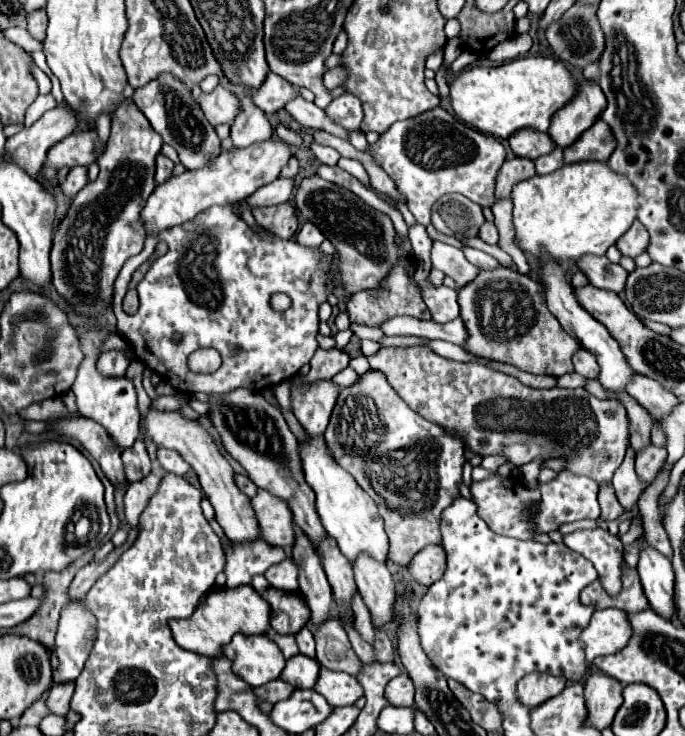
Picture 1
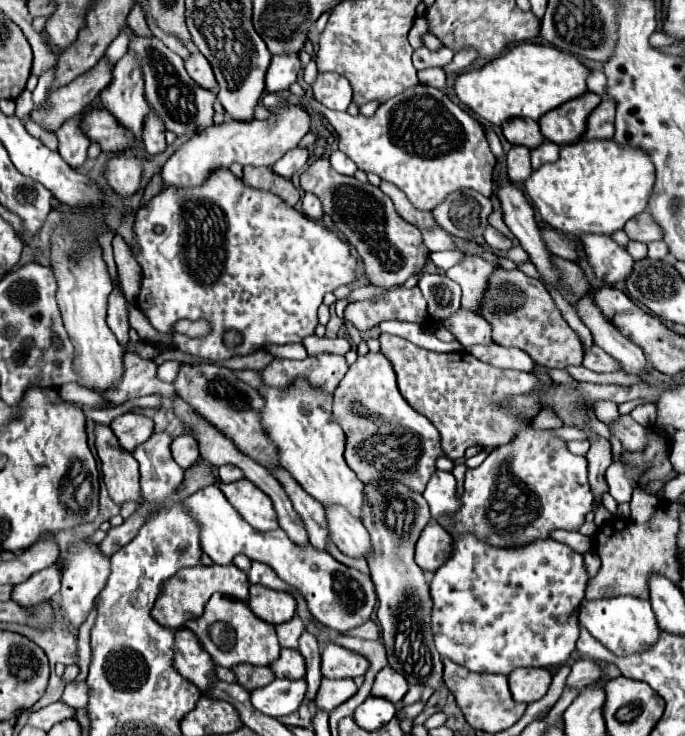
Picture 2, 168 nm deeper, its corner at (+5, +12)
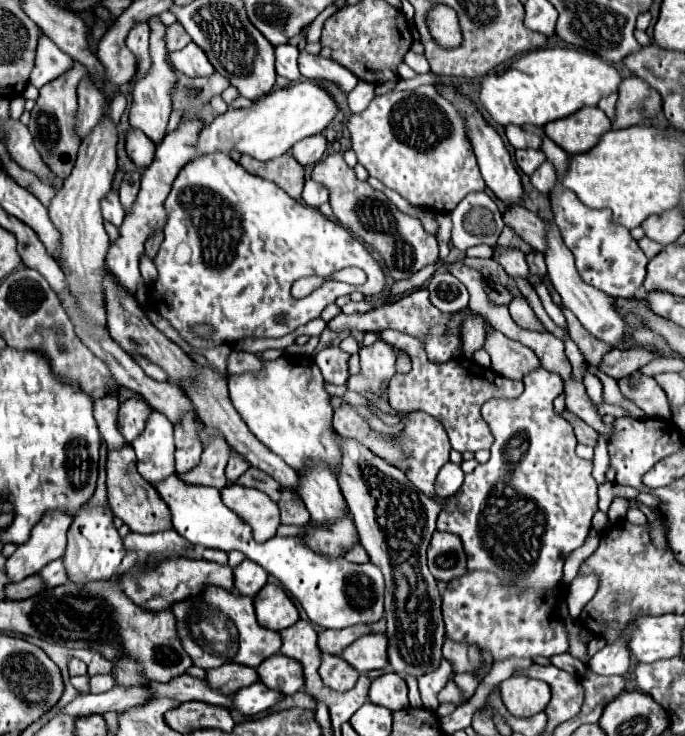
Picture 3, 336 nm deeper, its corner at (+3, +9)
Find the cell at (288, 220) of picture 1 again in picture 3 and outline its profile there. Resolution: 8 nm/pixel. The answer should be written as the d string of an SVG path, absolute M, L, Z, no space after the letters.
M284 153L280 159L270 159L268 163L260 163L256 159L248 159L248 155L242 155L240 165L252 175L280 185L292 199L302 199L304 169L296 163L296 159L290 159L288 153Z

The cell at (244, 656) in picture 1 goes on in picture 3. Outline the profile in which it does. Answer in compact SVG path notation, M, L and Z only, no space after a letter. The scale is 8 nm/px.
M218 587L202 593L196 601L188 599L184 603L176 603L176 607L172 607L172 613L178 619L180 641L184 643L184 649L188 651L196 667L216 669L222 663L258 667L264 659L280 651L280 633L260 627L250 597L236 595Z

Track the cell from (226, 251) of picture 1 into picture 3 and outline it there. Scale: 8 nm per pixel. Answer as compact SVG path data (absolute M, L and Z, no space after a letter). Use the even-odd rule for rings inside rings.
M216 153L216 155L204 155L204 159L194 159L190 163L184 165L184 169L180 171L180 175L176 177L174 185L172 185L172 191L170 195L166 197L164 201L164 207L166 207L166 213L168 213L168 221L164 225L164 241L158 249L158 255L154 257L154 265L158 269L158 277L152 285L148 285L148 307L152 311L156 311L158 315L162 315L178 333L180 337L190 343L192 347L196 349L212 349L212 347L218 347L218 345L236 345L236 341L244 339L244 337L272 337L272 339L278 339L278 337L284 337L288 333L292 333L294 329L298 329L300 325L306 325L308 321L312 319L318 319L322 309L330 303L336 301L336 297L340 295L348 295L352 291L360 291L364 295L376 295L384 289L384 271L380 267L380 263L368 253L368 249L348 231L344 229L342 225L326 219L318 209L312 209L308 205L302 205L300 201L294 201L286 191L282 191L278 185L266 181L266 179L260 179L260 177L254 177L250 173L244 171L242 165L238 165L236 161L232 161L228 155L224 153ZM344 267L360 267L364 273L366 273L366 283L360 285L360 287L354 287L354 285L348 285L348 283L340 283L340 281L334 281L334 279L328 279L322 283L322 287L318 287L316 291L312 291L308 297L302 297L302 299L294 299L292 293L290 293L290 287L296 279L300 277L308 277L308 275L316 275L316 277L330 277L334 271L340 271ZM198 323L208 323L214 327L214 337L212 339L198 339L194 337L192 333L192 325L198 325Z

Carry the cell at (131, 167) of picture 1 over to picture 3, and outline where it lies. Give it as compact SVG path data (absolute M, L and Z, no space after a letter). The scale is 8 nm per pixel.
M136 23L136 27L132 27L132 31L128 33L128 39L126 39L126 45L128 49L134 53L138 65L136 65L136 75L132 77L132 81L128 83L128 93L132 93L134 85L146 77L146 73L150 71L152 67L152 61L150 61L150 53L148 53L148 39L150 39L150 27L148 23Z

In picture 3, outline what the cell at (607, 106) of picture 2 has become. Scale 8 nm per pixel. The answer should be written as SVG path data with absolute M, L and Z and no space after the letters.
M638 77L622 79L612 129L628 129L632 125L648 123L652 121L652 115L660 113L662 99L652 87L648 87L648 83L642 83Z

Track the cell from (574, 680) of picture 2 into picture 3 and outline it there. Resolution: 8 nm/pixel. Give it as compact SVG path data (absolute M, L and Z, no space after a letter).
M606 645L588 661L590 671L596 675L624 675L628 671L628 665L630 665L628 651L616 645Z

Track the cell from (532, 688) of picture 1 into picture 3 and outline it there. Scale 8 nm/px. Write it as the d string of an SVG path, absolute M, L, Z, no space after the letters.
M520 675L510 677L500 683L504 705L508 705L508 711L516 717L528 717L536 715L546 709L550 703L550 687L544 681L536 681L532 677Z

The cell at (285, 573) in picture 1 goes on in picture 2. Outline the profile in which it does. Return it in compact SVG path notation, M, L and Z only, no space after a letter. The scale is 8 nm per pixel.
M252 562L250 570L248 570L248 582L250 584L264 584L266 588L274 588L274 590L288 590L288 592L296 592L292 586L284 584L270 566L262 564L262 562Z

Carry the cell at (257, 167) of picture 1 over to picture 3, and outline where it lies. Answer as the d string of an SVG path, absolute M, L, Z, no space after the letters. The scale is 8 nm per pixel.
M300 81L290 85L288 89L272 91L264 99L258 99L250 109L228 109L224 115L218 115L210 125L200 131L196 141L196 157L216 151L238 151L258 161L270 161L274 157L284 155L292 147L292 143L296 143L290 149L290 155L302 167L312 167L322 159L326 151L326 139L322 137L322 133L316 131L326 129L326 125L334 119L336 113L336 103L328 97L324 89L320 89L316 83Z

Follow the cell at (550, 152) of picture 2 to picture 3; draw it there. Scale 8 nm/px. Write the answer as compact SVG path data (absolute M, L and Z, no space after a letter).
M544 161L532 175L530 181L540 193L548 193L548 187L552 187L552 179L556 179L556 169L550 161Z

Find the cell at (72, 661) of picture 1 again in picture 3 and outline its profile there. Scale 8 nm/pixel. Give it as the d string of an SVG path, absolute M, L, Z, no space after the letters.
M82 507L80 515L76 515L76 519L72 521L68 529L66 553L62 557L70 583L86 585L92 581L108 581L116 573L124 557L124 545L118 531L112 525L112 517L114 515L108 507Z

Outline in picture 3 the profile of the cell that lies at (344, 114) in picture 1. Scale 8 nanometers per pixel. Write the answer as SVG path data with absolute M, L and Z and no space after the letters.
M306 51L300 55L300 73L310 81L330 81L338 85L344 95L348 95L358 83L346 67L340 67L338 63L332 63L332 59L324 59L320 55L308 55Z

